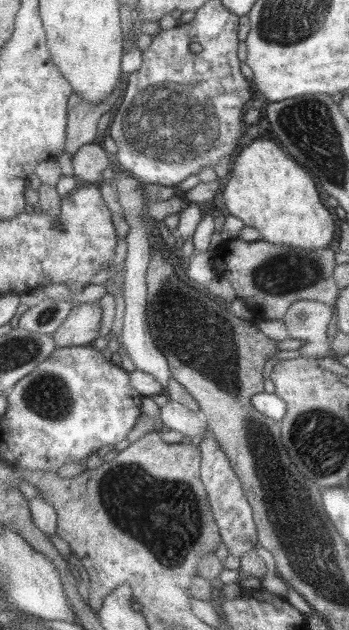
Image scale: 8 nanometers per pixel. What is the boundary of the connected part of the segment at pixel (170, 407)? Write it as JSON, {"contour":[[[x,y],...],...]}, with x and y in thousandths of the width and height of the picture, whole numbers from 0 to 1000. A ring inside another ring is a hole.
{"contour":[[[487,635],[458,652],[467,673],[499,684],[516,684],[516,690],[579,697],[590,686],[602,686],[585,662],[504,637]]]}

